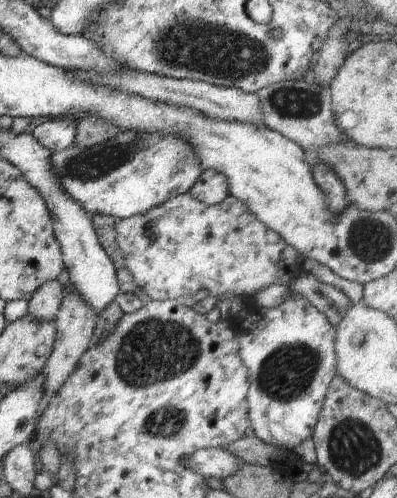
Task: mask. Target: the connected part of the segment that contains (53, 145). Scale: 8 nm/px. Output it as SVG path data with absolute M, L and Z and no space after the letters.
M58 118L56 120L46 120L46 122L36 126L32 134L51 153L66 150L72 147L75 141L77 129L77 118Z

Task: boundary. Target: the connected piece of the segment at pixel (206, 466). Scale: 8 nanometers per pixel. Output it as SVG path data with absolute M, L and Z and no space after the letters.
M212 447L196 451L194 455L189 456L189 465L202 476L210 478L227 479L236 474L241 464L244 463L237 456L234 456L224 447Z

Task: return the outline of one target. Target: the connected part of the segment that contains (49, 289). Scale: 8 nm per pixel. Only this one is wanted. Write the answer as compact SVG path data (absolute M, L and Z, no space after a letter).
M57 279L42 283L27 302L28 315L35 316L38 320L54 322L66 291Z

